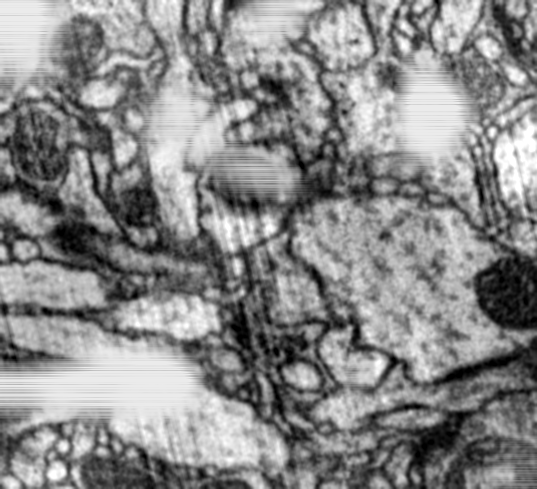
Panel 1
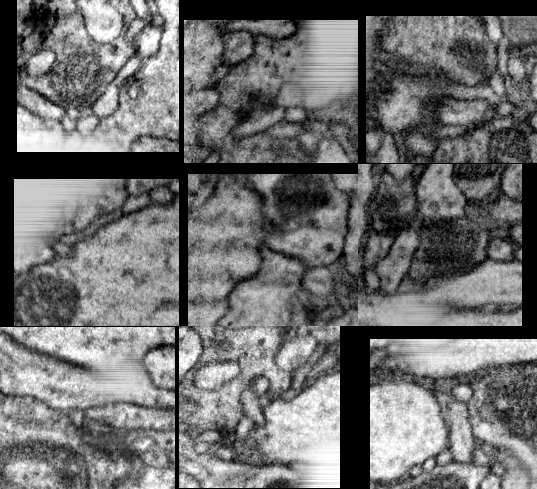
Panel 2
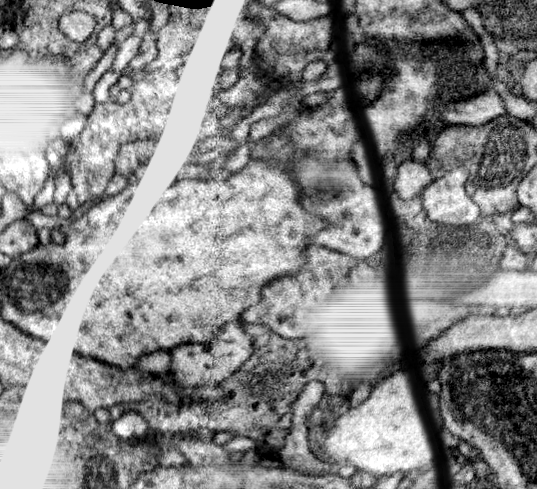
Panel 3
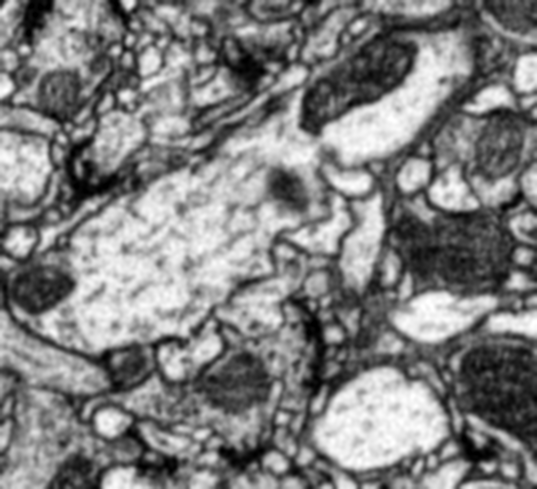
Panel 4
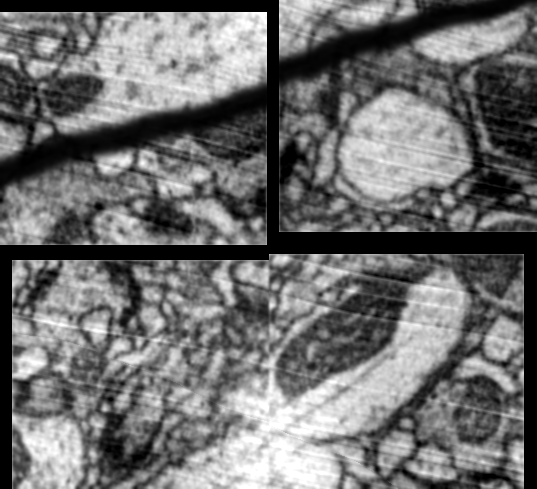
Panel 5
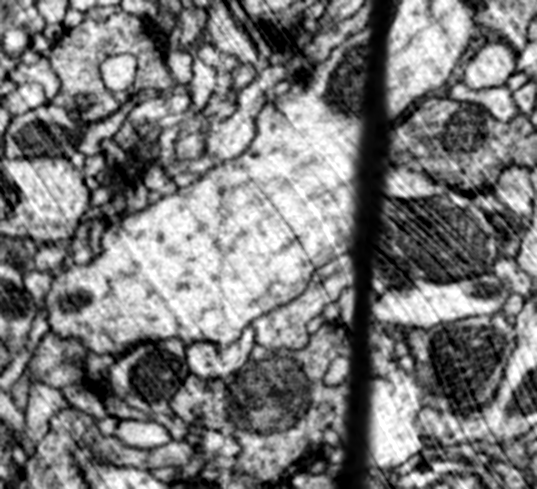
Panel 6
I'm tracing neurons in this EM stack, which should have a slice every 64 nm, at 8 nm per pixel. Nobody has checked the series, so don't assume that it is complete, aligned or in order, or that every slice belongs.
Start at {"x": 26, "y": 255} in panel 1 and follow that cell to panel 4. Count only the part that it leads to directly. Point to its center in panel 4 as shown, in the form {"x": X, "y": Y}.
{"x": 523, "y": 257}

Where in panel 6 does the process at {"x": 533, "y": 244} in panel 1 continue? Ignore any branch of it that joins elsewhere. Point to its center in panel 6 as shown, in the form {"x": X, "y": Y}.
{"x": 50, "y": 257}

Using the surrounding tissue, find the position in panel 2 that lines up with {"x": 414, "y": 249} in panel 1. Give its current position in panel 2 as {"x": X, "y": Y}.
{"x": 135, "y": 264}

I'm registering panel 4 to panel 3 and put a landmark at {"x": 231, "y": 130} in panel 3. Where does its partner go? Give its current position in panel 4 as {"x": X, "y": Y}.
{"x": 204, "y": 127}

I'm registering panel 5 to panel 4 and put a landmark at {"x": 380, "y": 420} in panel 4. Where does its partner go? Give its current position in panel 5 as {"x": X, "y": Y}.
{"x": 397, "y": 147}

